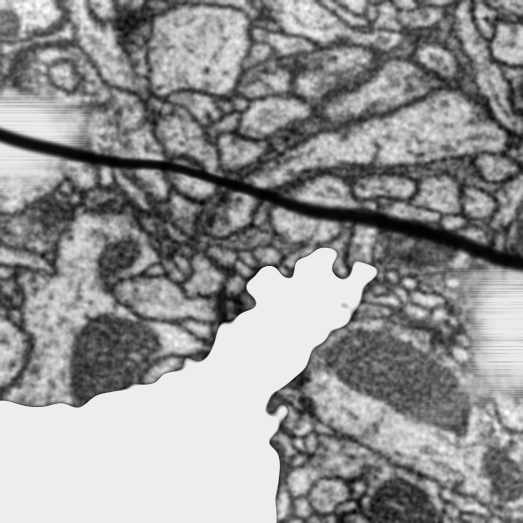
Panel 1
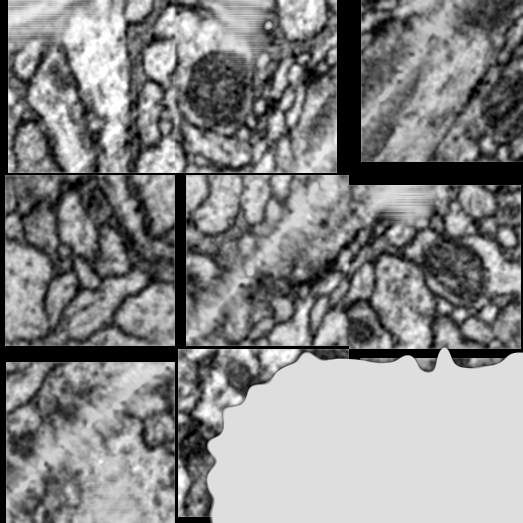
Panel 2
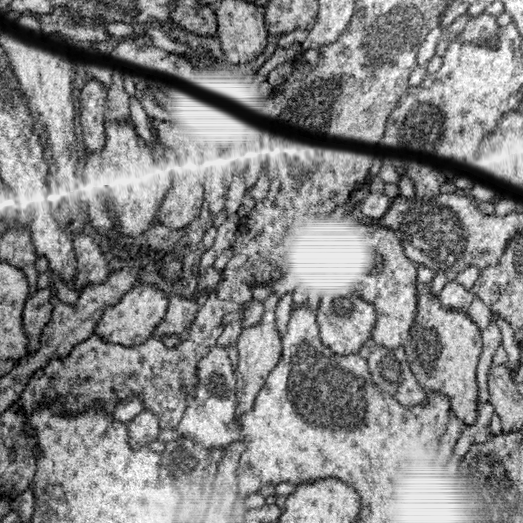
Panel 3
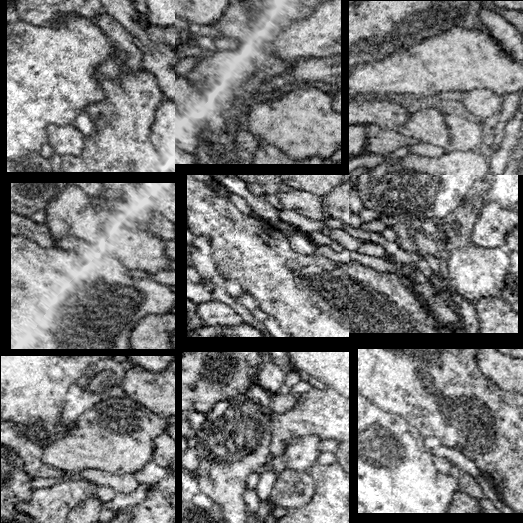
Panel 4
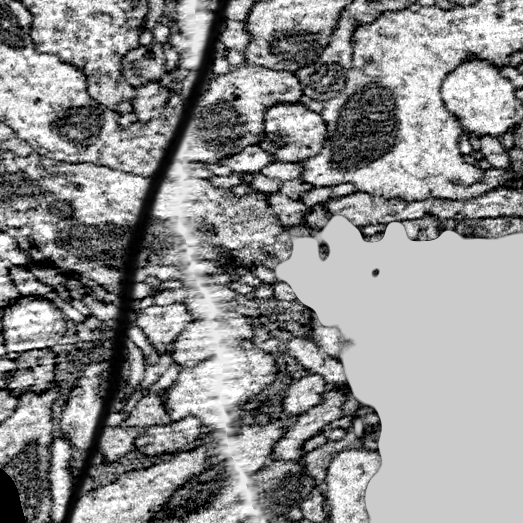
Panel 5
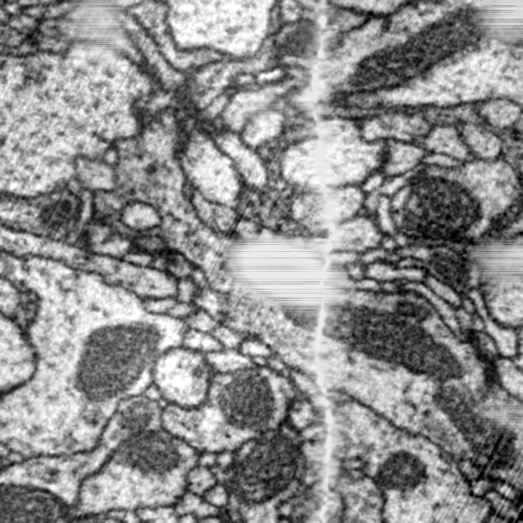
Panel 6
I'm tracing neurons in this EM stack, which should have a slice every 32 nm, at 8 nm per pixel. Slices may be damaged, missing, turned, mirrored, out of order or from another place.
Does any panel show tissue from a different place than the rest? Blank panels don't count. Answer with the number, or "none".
none

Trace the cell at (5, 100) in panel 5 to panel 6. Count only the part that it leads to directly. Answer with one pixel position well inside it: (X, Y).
(428, 503)

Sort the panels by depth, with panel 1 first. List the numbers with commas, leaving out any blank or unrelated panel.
1, 2, 3, 4, 5, 6

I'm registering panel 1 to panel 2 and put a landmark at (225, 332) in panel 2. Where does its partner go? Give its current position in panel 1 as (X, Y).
(163, 235)

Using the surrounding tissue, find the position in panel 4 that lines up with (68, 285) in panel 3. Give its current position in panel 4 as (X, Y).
(199, 65)

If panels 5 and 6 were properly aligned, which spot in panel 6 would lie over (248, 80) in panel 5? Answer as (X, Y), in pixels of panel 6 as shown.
(207, 436)

